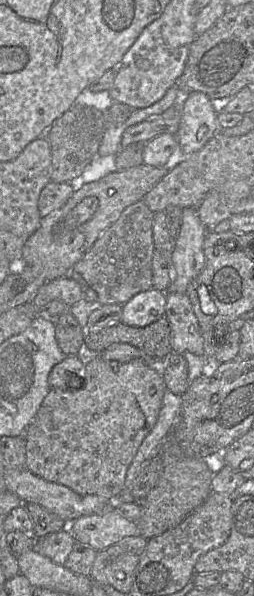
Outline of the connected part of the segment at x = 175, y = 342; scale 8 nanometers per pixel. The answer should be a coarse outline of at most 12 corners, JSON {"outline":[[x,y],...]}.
{"outline":[[168,291],[165,316],[172,352],[205,357],[186,293]]}

